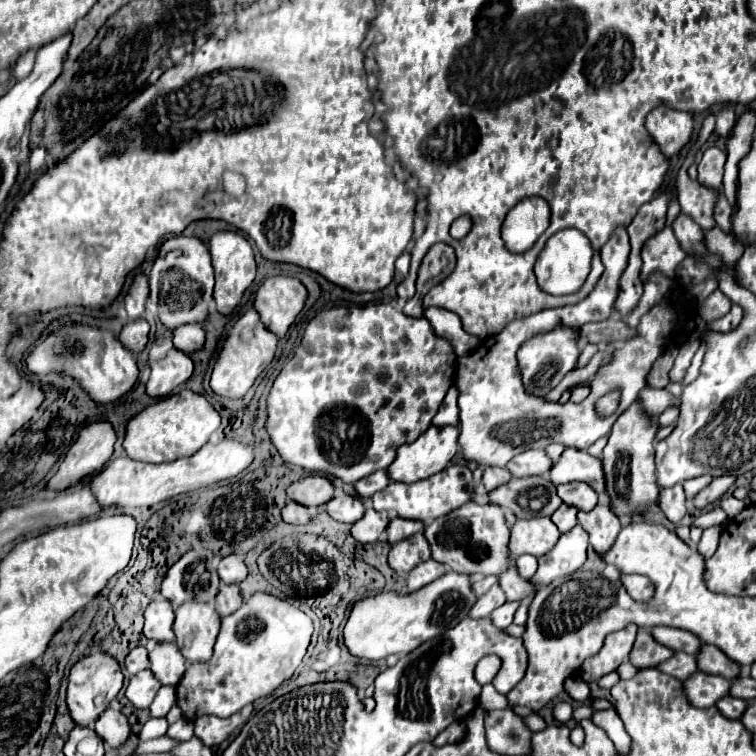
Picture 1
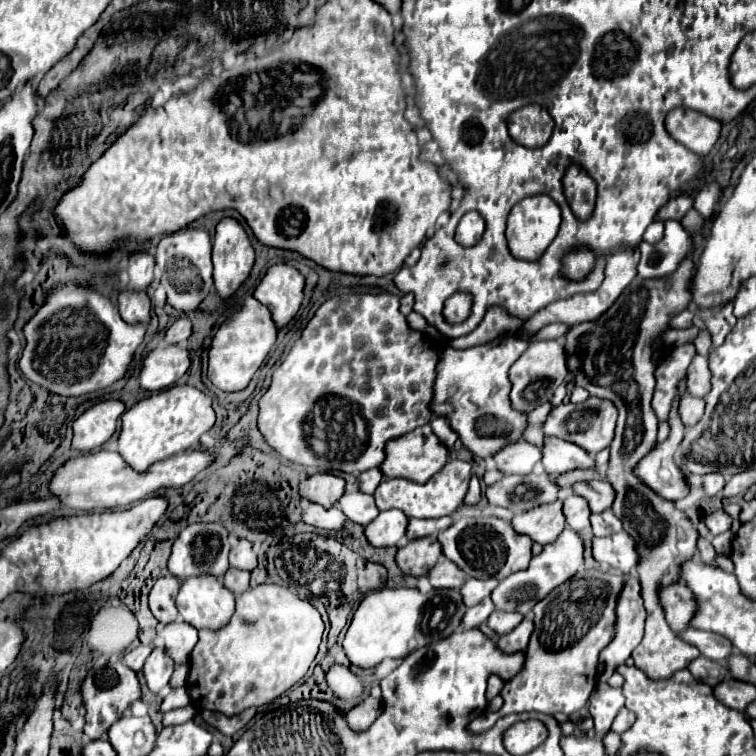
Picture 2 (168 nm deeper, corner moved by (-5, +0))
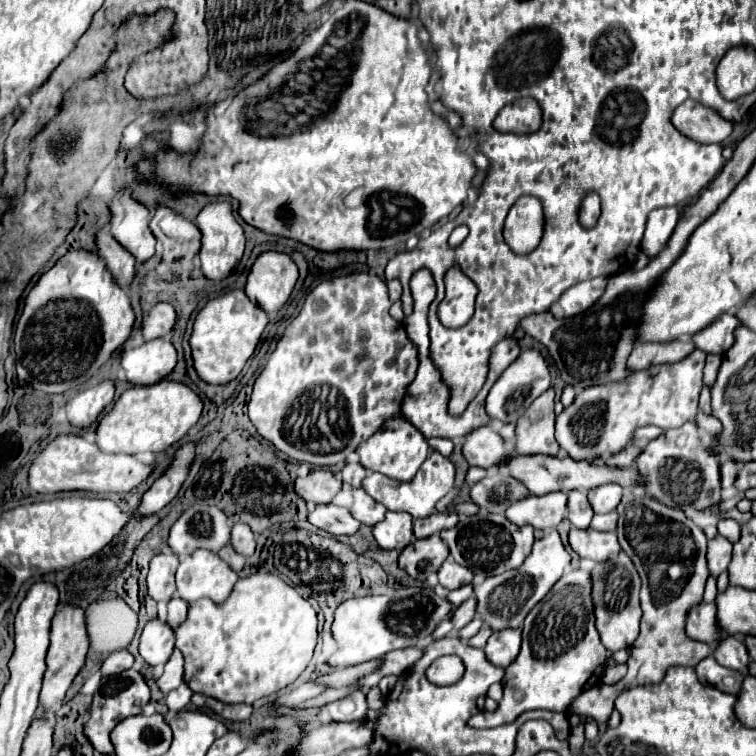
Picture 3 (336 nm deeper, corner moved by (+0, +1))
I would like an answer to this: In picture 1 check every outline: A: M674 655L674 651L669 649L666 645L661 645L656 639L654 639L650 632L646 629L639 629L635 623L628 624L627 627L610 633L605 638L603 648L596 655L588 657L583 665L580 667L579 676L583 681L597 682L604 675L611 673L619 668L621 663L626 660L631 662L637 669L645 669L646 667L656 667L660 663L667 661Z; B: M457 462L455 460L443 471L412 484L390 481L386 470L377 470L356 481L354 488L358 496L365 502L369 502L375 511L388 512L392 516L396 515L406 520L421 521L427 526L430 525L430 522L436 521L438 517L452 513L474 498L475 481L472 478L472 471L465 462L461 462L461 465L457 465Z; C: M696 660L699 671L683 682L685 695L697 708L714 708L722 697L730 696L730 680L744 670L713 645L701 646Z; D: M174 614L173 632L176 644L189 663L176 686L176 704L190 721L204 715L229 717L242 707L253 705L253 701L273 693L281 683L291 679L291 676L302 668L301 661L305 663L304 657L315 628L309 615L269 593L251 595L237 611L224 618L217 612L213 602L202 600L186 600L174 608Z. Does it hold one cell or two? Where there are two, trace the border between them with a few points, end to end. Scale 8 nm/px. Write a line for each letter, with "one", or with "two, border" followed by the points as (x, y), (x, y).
A: two, border (639, 629), (635, 634), (634, 642), (628, 653), (628, 659)
B: two, border (389, 480), (379, 491), (369, 501)
C: two, border (699, 670), (709, 674), (720, 675), (729, 680)
D: two, border (222, 618), (212, 653), (207, 659), (194, 660), (189, 663)

